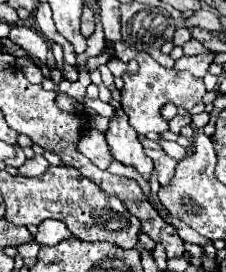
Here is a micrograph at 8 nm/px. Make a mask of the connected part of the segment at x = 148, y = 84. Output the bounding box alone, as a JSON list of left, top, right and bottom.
[114,42,206,134]

